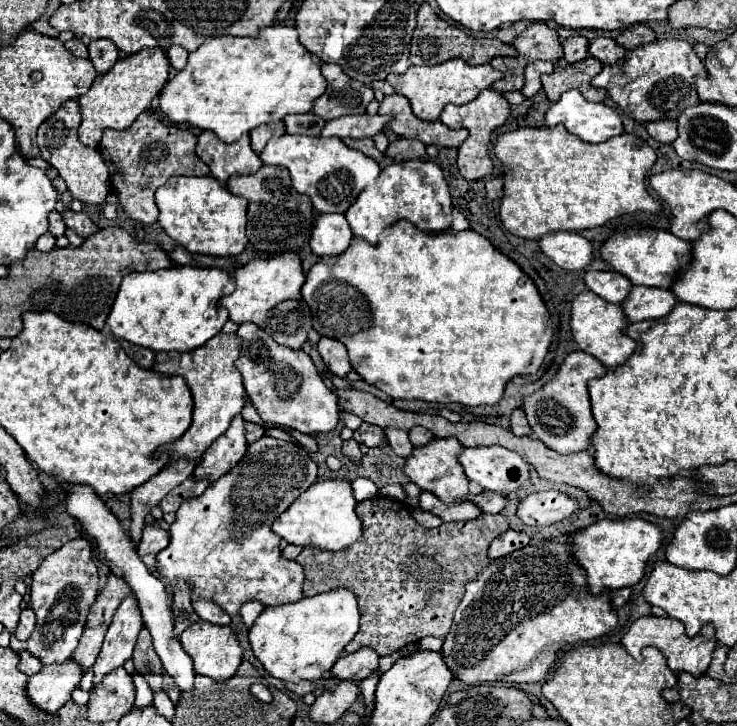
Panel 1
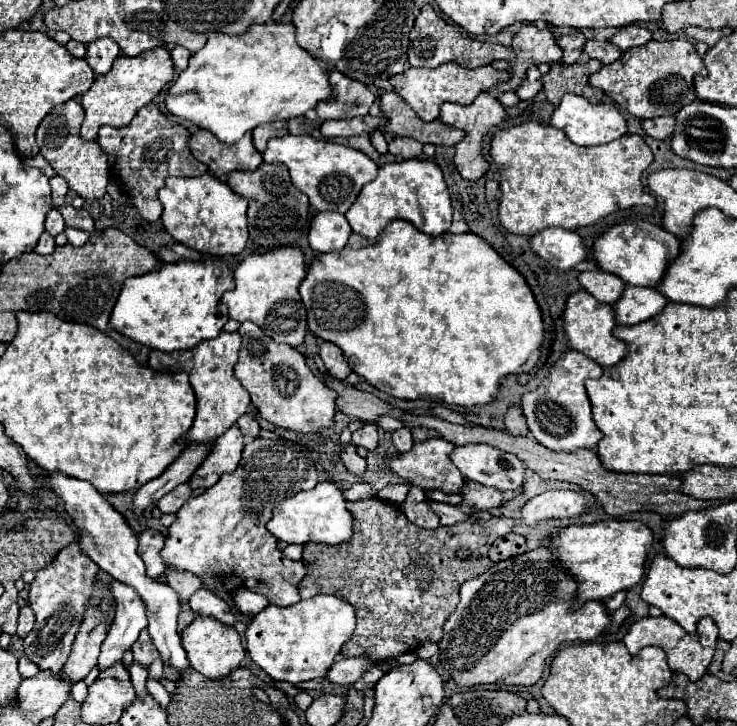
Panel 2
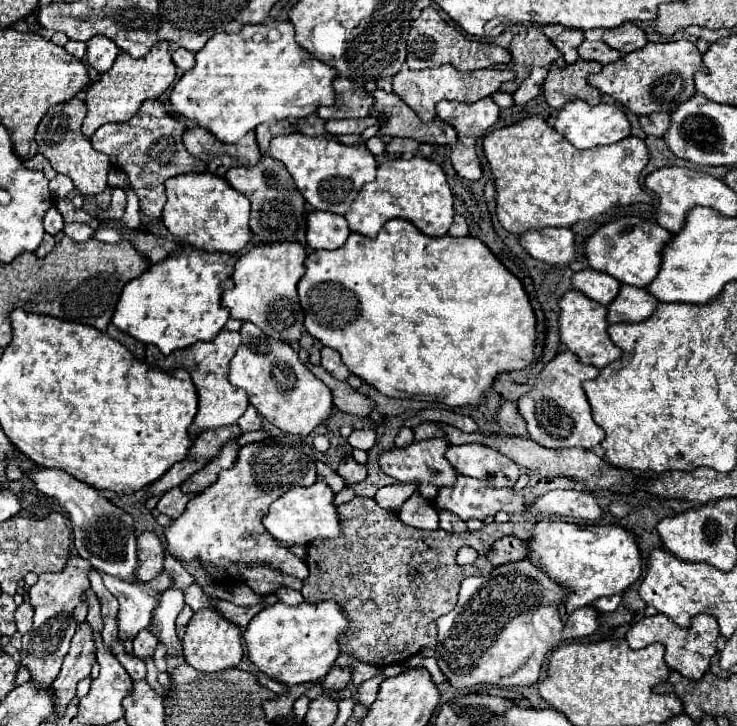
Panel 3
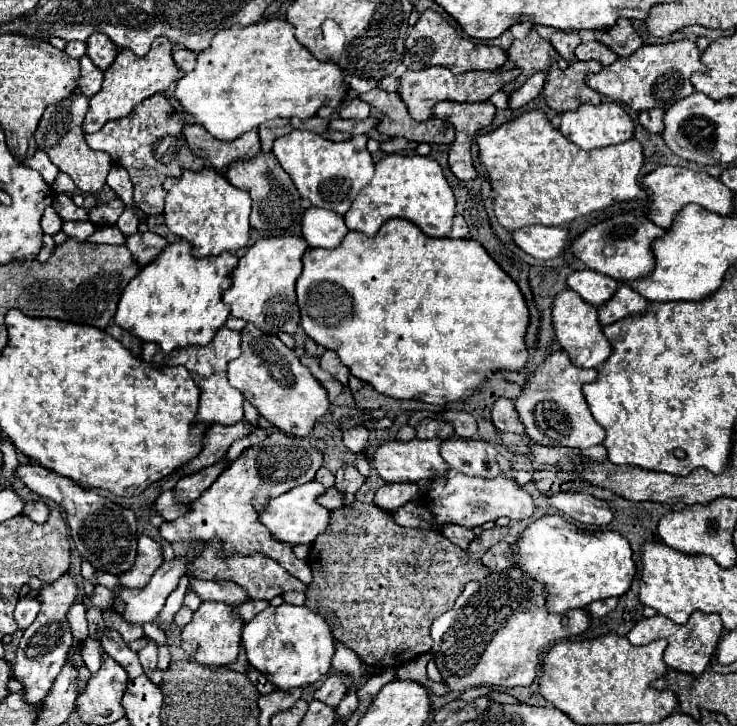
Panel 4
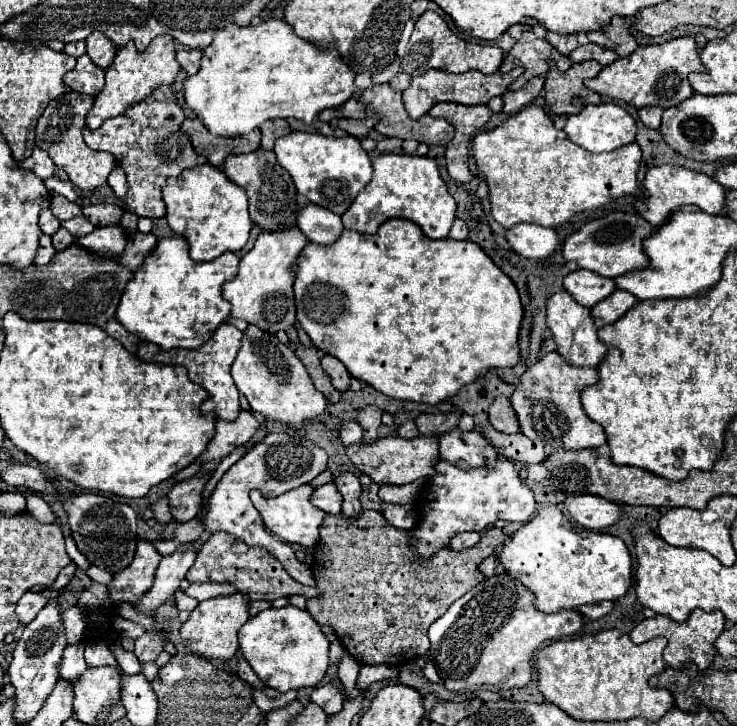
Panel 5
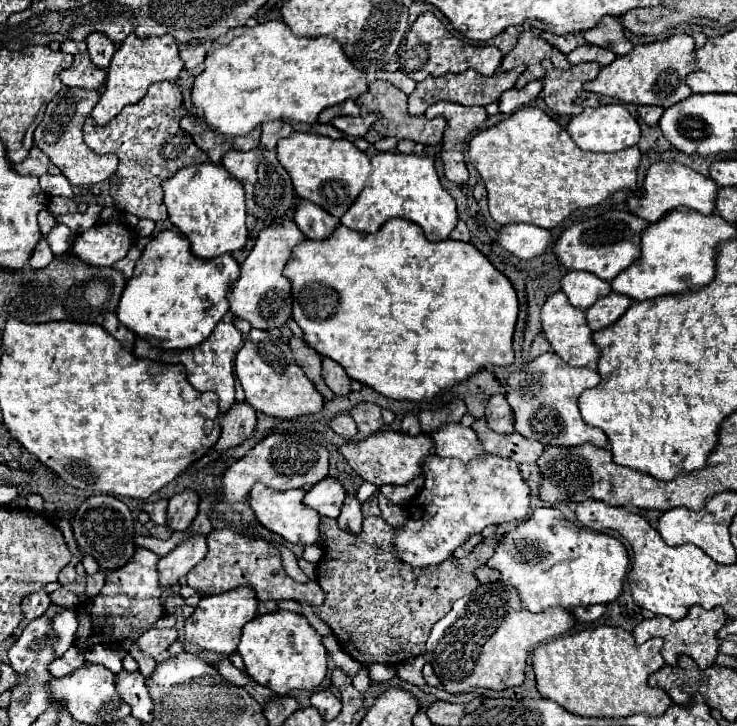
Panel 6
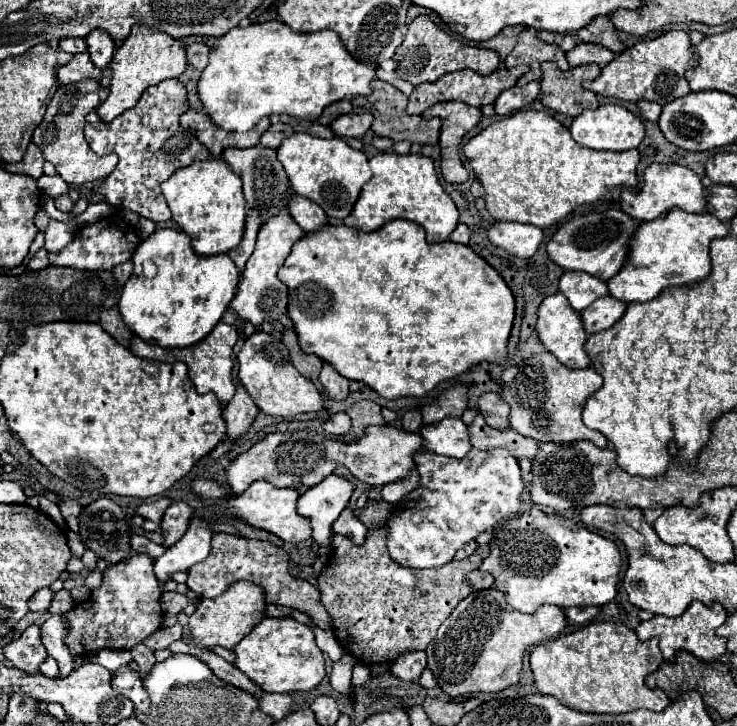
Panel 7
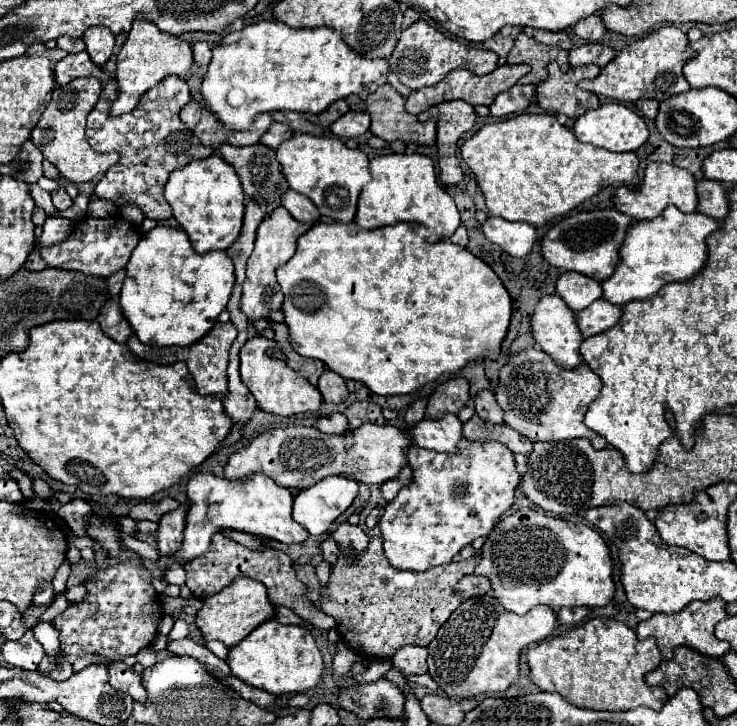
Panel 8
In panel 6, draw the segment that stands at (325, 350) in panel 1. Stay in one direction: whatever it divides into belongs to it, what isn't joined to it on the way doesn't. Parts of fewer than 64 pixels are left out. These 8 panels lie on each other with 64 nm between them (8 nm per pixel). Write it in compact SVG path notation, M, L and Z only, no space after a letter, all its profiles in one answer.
M328 358L322 360L322 378L336 396L346 396L350 392L352 380L346 376L346 372L334 360L328 360Z

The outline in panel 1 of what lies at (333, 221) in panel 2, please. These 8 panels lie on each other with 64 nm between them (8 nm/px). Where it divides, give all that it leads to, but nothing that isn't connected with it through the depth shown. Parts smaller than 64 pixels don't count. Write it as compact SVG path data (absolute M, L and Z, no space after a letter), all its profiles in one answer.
M320 214L310 234L310 248L316 256L336 256L348 248L350 240L352 230L344 214Z

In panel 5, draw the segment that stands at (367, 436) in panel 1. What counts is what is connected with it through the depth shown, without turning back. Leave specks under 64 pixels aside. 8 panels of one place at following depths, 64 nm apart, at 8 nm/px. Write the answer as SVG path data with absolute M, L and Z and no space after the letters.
M342 420L340 426L338 426L338 432L340 432L340 440L346 446L362 442L362 428L360 428L360 424L356 420Z

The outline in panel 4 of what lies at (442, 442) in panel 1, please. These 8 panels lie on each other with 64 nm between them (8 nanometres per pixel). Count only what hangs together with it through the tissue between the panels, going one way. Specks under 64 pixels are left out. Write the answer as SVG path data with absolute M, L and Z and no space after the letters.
M414 438L410 442L392 440L376 448L376 452L364 452L366 460L378 472L378 476L386 482L420 482L420 480L436 480L436 476L444 476L448 472L448 464L440 456L442 440L420 440Z

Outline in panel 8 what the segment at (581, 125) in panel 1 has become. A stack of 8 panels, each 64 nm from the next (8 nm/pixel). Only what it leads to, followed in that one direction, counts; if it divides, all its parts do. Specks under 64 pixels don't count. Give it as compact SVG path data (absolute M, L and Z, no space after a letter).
M616 102L598 106L596 110L588 110L584 116L580 116L574 122L572 132L580 142L586 142L586 144L610 150L610 152L636 152L650 136L646 122L636 112L632 112L630 108L616 104Z

